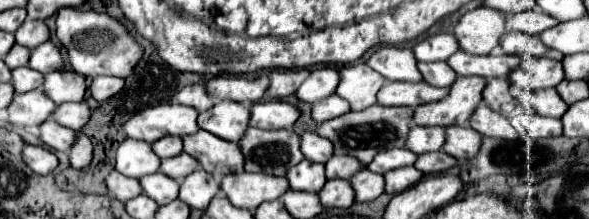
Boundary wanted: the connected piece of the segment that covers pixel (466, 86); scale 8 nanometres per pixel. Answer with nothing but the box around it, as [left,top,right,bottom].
[413,77,487,127]

